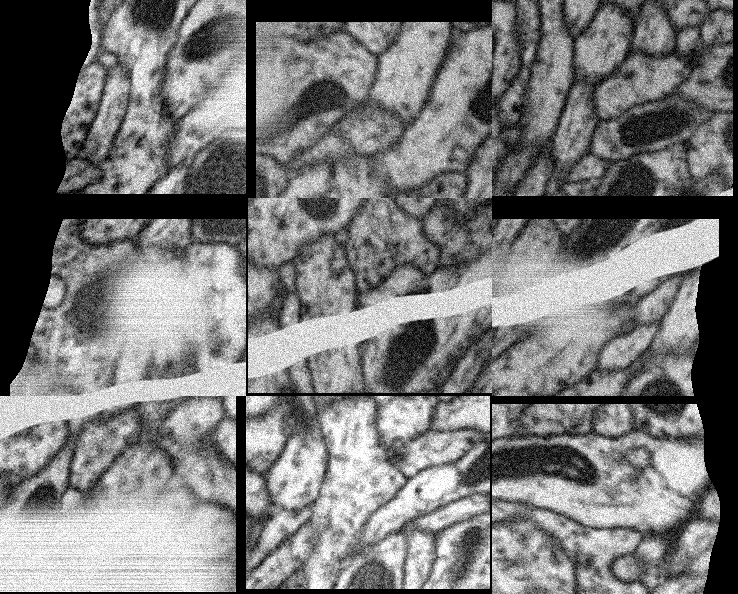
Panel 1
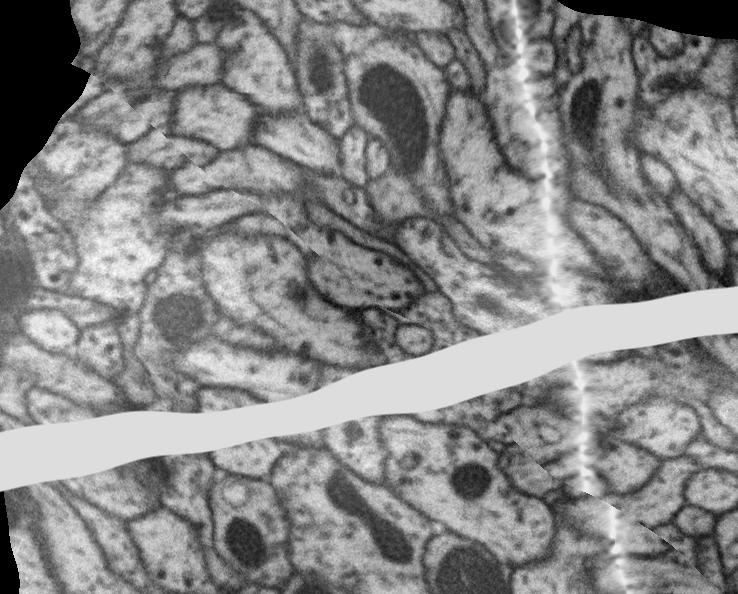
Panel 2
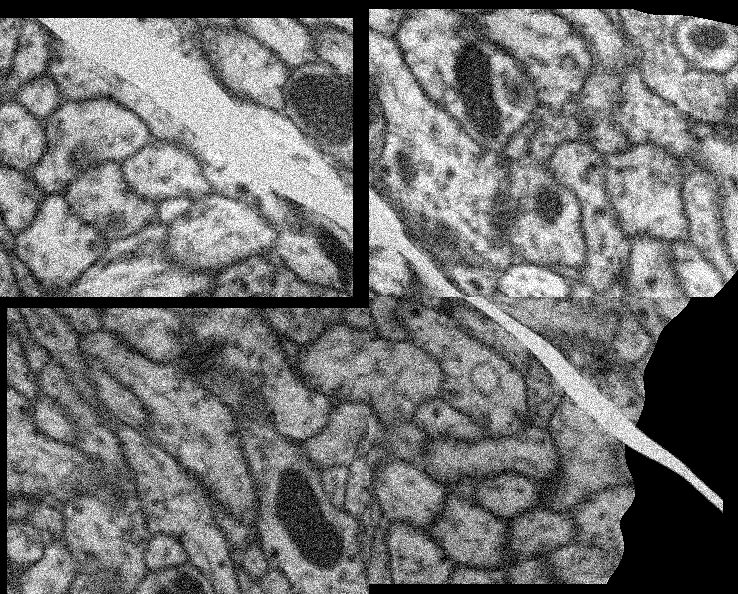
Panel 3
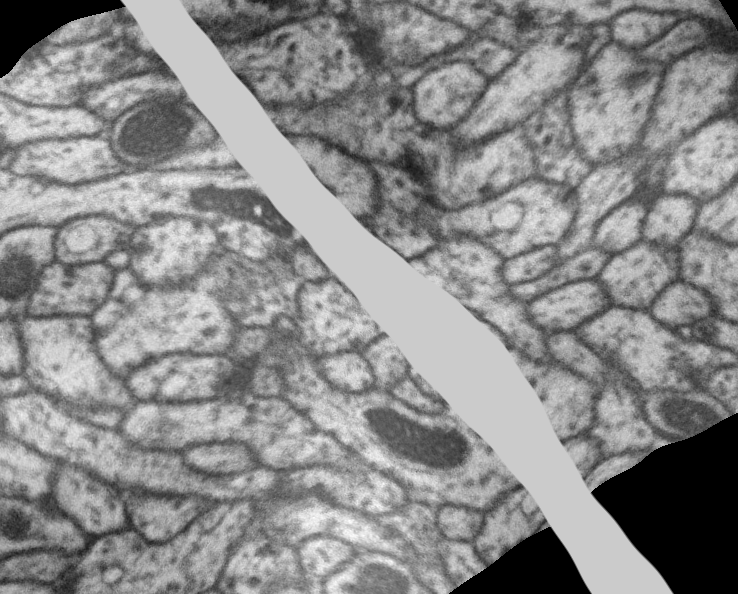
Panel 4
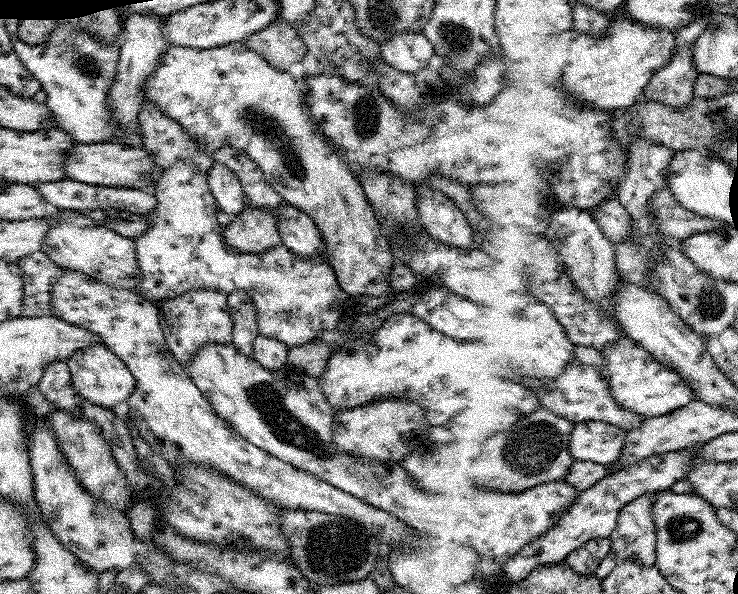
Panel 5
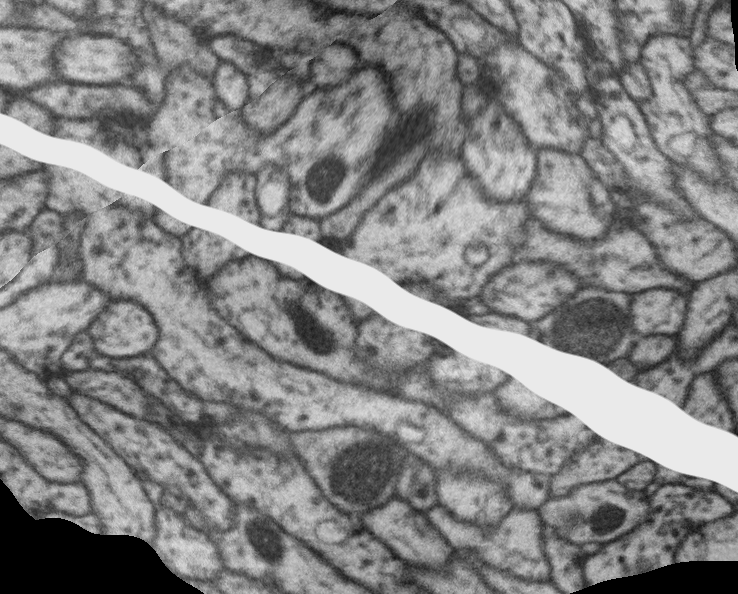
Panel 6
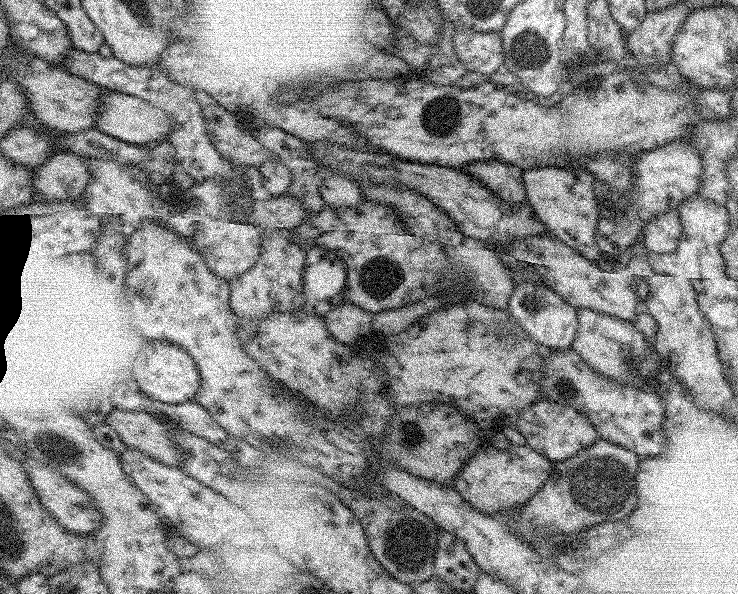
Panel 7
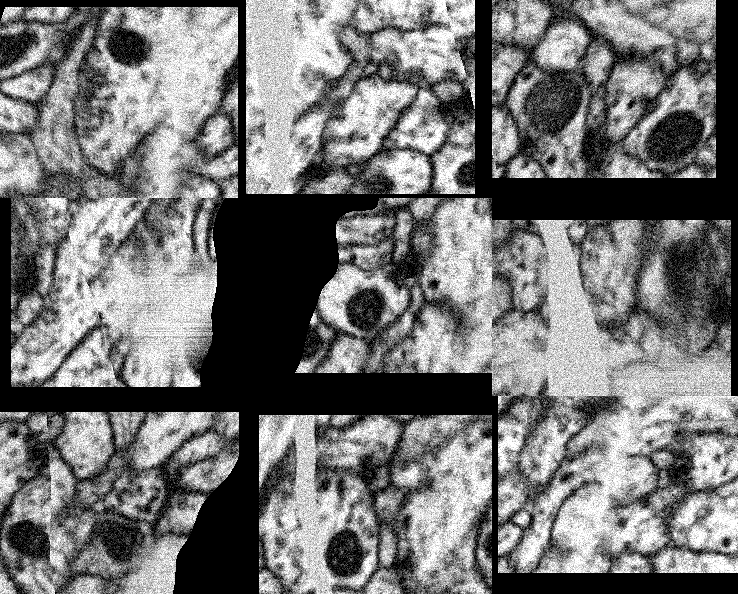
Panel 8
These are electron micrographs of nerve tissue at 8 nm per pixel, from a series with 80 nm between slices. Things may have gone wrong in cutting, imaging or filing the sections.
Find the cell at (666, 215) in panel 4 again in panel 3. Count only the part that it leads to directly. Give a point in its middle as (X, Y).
(533, 532)

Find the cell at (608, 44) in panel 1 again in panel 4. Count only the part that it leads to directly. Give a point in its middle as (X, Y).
(629, 279)

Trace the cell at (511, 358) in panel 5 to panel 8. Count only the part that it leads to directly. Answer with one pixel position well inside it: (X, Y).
(422, 129)

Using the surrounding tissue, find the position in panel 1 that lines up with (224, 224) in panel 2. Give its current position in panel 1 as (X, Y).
(535, 10)

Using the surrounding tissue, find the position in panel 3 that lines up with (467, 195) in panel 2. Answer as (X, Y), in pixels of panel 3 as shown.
(236, 459)

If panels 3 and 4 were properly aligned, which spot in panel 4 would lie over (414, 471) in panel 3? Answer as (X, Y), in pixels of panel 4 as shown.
(539, 299)

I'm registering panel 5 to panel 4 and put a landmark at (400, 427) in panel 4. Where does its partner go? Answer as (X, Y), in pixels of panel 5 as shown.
(284, 154)

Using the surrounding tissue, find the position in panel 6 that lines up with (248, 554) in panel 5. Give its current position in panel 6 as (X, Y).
(274, 475)

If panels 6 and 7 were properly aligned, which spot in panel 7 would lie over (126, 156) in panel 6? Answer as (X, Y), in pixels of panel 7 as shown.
(164, 209)

